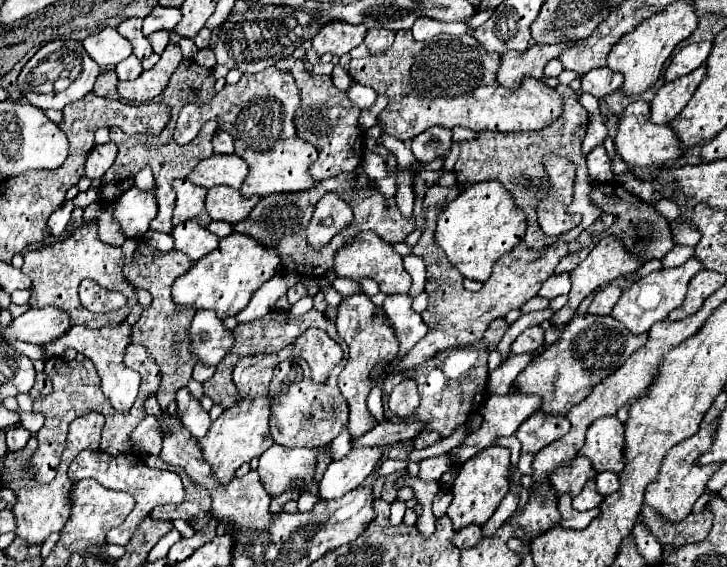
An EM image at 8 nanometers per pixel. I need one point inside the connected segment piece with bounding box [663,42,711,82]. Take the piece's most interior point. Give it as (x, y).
(687, 59)

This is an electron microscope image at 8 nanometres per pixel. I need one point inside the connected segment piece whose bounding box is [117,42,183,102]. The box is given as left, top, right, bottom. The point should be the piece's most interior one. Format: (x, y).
(151, 83)

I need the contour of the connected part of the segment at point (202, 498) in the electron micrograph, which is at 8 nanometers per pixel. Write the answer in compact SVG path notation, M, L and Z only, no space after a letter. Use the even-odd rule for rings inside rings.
M175 470L184 476L183 486L185 486L185 502L183 504L167 504L167 506L157 506L151 516L153 518L159 518L159 520L189 520L189 518L195 518L195 530L203 528L207 524L207 510L211 508L211 498L209 494L205 492L205 488L201 488L199 484L195 484L185 472L181 470Z

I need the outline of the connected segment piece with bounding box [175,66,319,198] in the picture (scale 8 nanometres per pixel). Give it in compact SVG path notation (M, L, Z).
M275 66L257 74L245 74L235 86L225 84L221 92L207 104L187 104L177 118L175 142L189 144L207 120L217 118L219 130L225 130L235 140L235 152L249 166L249 176L243 182L243 196L269 196L281 192L303 192L319 184L309 174L309 166L317 160L313 144L297 138L293 116L299 106L299 90L289 72L279 72Z

